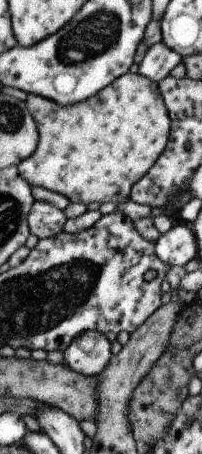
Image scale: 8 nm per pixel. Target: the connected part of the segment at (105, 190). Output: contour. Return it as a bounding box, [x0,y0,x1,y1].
[16,72,170,205]

